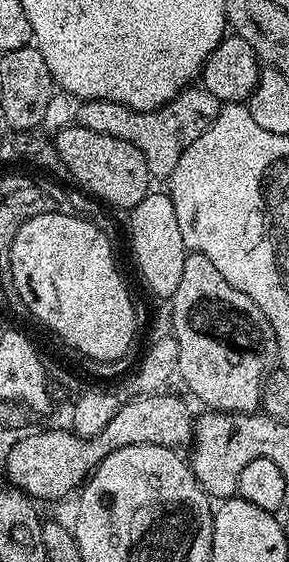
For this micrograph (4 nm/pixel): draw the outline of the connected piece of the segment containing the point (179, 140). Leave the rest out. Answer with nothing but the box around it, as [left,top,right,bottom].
[78,87,221,178]

